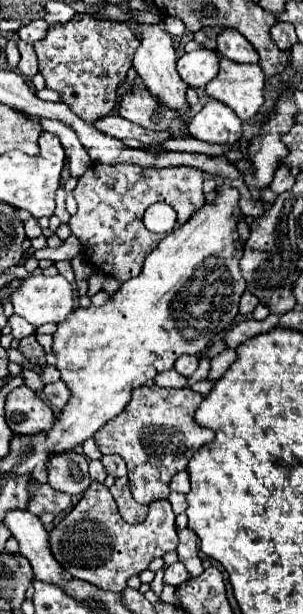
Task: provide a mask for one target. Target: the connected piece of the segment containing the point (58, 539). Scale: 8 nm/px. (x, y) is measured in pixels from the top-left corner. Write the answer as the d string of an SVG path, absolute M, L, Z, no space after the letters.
M91 483L73 511L49 533L51 553L63 569L67 569L75 579L83 579L111 591L123 591L129 577L145 571L155 557L163 557L167 551L173 551L177 543L175 513L167 499L149 503L147 519L143 523L129 525L121 519L115 499L103 483Z

